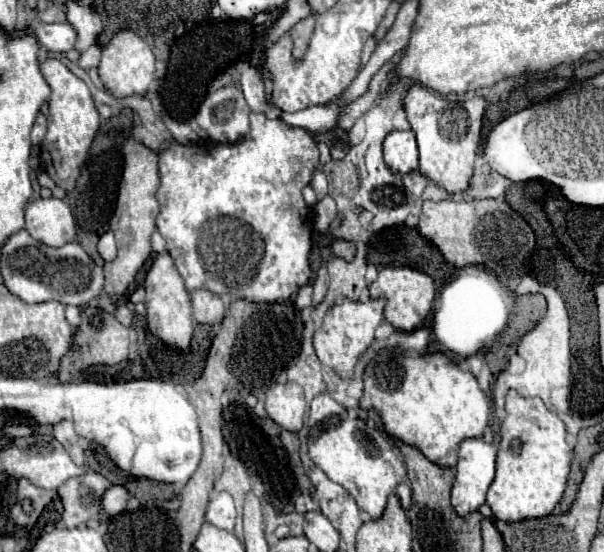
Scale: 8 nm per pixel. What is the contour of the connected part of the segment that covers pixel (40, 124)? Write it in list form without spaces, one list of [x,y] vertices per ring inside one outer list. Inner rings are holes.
[[[40,112],[38,118],[36,118],[36,124],[34,124],[34,128],[32,128],[32,144],[34,144],[34,146],[38,146],[38,144],[44,140],[44,136],[46,136],[46,124],[48,124],[48,120],[46,120],[46,116]]]

